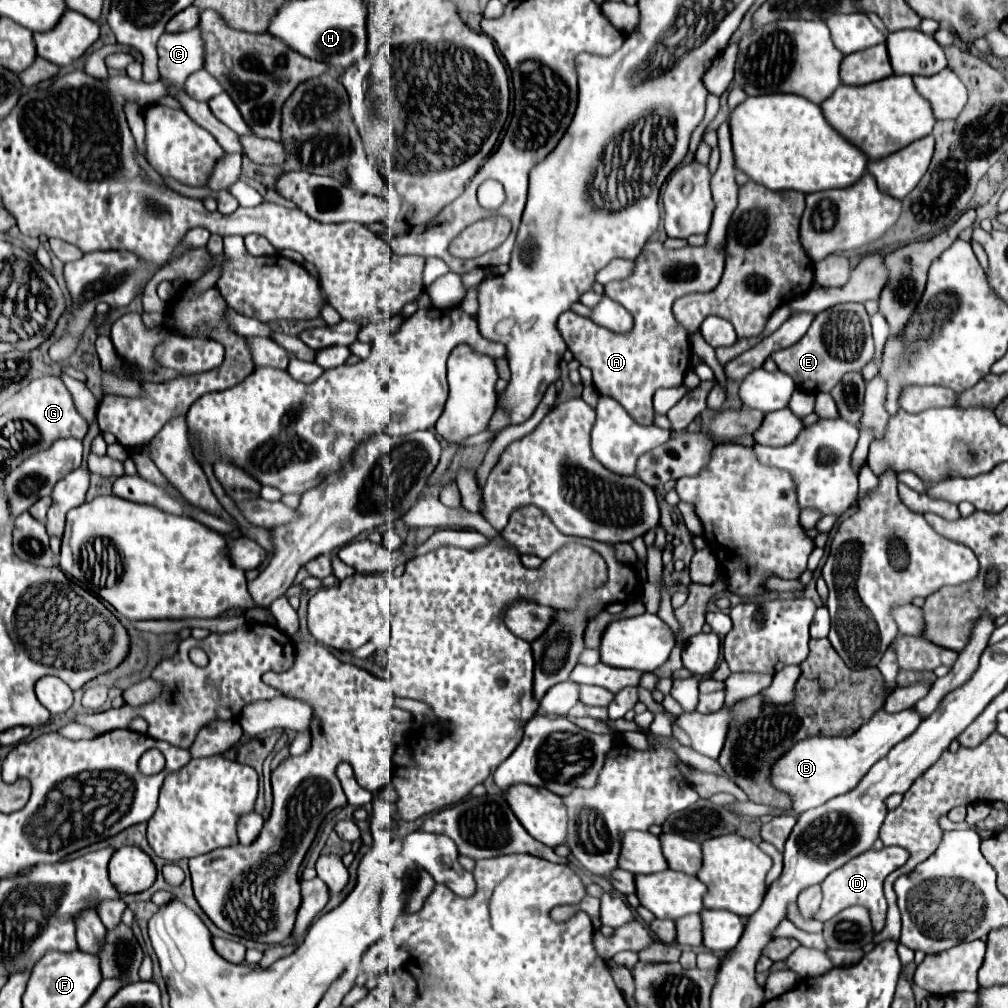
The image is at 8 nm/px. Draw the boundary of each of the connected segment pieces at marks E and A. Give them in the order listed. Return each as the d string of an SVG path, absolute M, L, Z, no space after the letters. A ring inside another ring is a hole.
M842 303L816 315L806 335L792 347L780 349L770 355L778 369L790 375L798 389L820 393L832 391L832 387L848 371L860 371L866 363L874 361L874 343L870 319L862 303Z
M728 123L718 127L718 149L720 163L716 173L712 175L712 197L714 197L714 215L712 227L708 231L708 245L704 247L682 247L682 249L666 249L658 241L648 241L638 255L634 273L624 281L612 281L606 285L606 295L620 305L624 305L634 317L634 329L628 335L616 335L594 321L576 315L574 311L566 311L558 319L558 331L566 341L572 355L592 371L594 387L600 395L608 395L622 403L622 407L644 425L654 425L656 411L652 407L652 395L658 387L678 387L682 385L684 373L690 367L690 343L688 331L684 331L682 323L674 319L672 305L676 299L688 293L712 291L724 271L724 239L726 229L736 209L738 185L734 181L734 155L730 145L730 129Z

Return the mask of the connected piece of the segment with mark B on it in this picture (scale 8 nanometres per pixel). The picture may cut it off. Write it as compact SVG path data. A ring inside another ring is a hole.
M912 709L892 715L886 711L878 711L866 725L860 727L860 731L850 737L802 739L800 743L796 743L796 747L792 747L792 751L788 751L772 765L772 787L784 791L792 801L792 813L800 815L812 807L826 803L836 795L852 791L856 783L860 783L860 779L868 773L868 769L876 763L874 753L878 753L878 759L882 759L896 743L912 735L912 731L916 731L920 723L920 715L916 715L916 711ZM842 757L846 757L846 761L842 761Z

